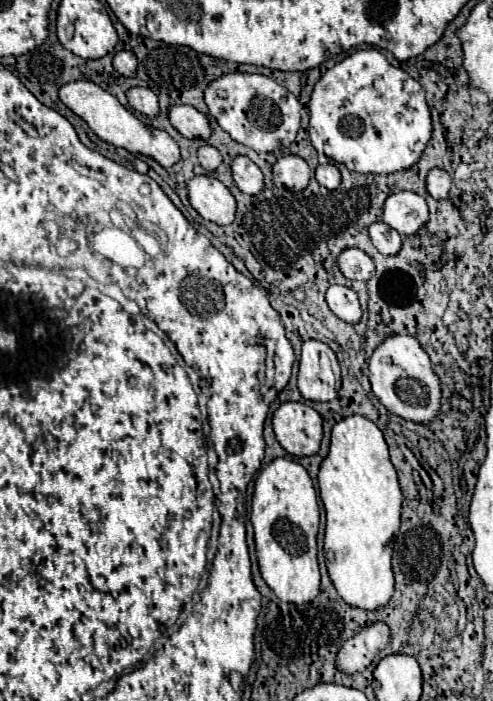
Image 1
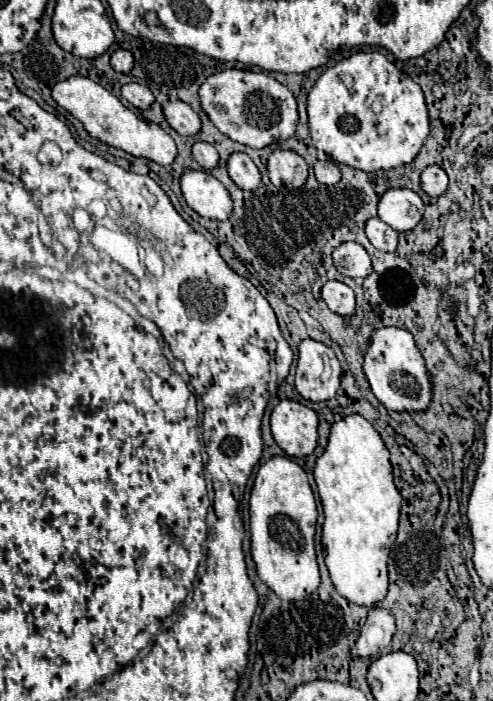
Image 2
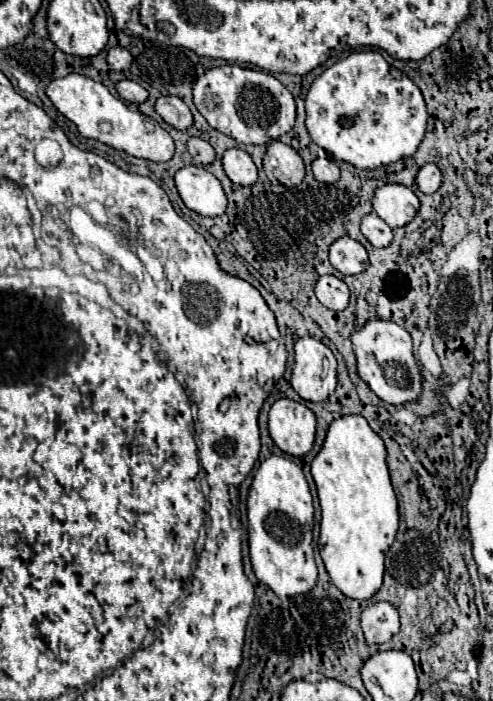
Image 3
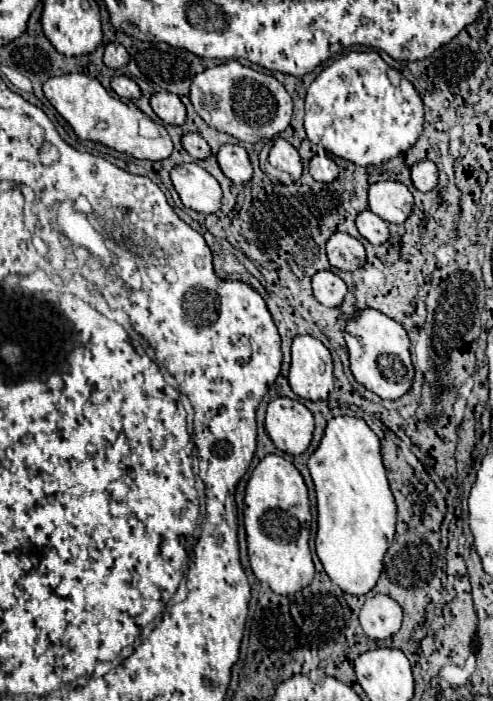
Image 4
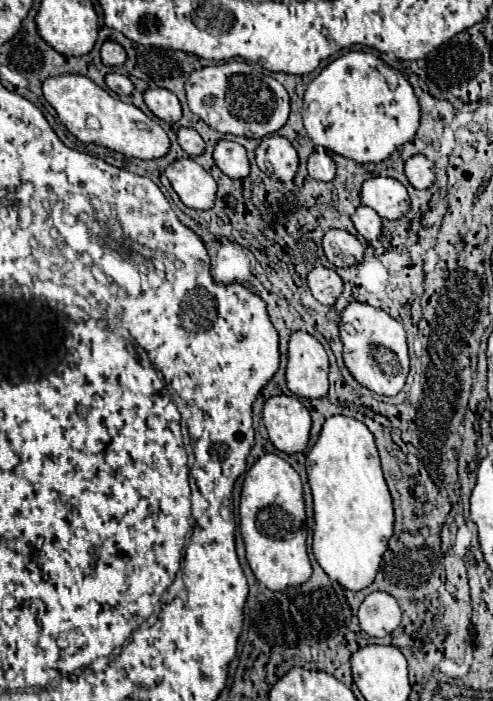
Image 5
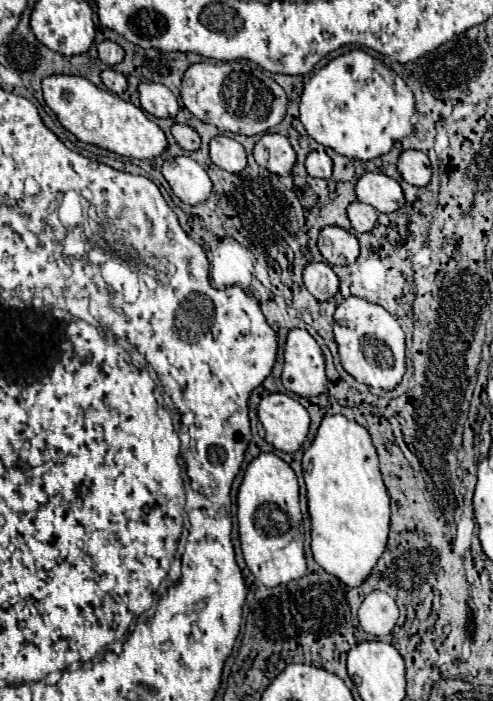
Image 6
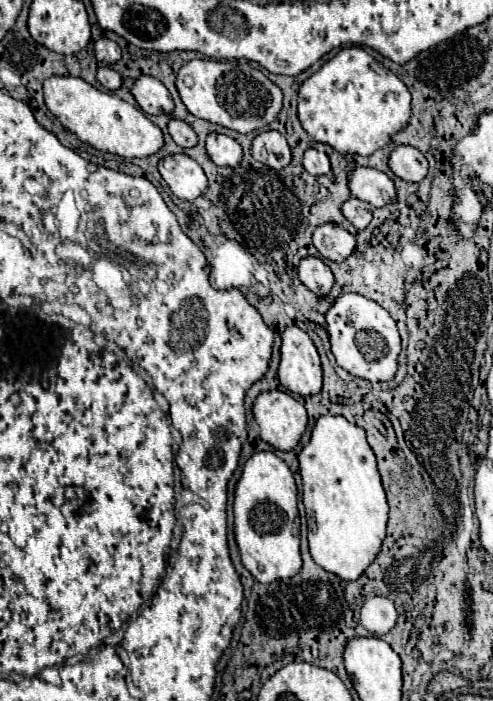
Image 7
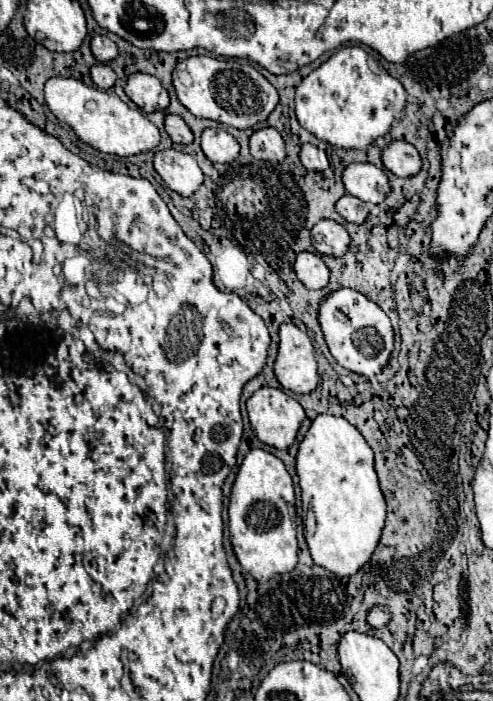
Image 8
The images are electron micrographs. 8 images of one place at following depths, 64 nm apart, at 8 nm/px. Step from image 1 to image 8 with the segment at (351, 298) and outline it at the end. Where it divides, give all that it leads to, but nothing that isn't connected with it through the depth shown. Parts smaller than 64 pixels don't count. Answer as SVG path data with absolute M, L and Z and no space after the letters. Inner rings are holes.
M300 252L300 256L296 256L294 270L298 274L298 280L310 290L320 290L330 280L328 266L322 262L320 256L312 252Z

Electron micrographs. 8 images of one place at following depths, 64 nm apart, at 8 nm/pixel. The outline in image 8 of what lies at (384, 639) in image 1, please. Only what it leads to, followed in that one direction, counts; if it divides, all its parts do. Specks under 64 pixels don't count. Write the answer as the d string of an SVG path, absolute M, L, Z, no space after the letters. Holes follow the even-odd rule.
M374 604L374 606L368 608L366 622L368 622L370 628L376 628L376 630L386 628L390 620L392 620L392 614L390 614L390 610L388 610L386 606L382 606L382 604Z

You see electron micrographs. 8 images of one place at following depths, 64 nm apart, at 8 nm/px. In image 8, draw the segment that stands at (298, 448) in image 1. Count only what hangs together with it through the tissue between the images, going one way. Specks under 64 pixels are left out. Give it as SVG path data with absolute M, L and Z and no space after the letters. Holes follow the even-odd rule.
M260 388L248 402L250 424L260 442L286 450L294 444L302 420L304 408L286 392L278 388Z

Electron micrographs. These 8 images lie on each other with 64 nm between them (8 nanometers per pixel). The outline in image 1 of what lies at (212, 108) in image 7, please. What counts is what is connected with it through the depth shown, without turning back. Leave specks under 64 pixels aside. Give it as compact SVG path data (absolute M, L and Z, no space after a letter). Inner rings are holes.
M226 74L206 88L204 100L222 130L260 154L278 152L290 146L300 130L302 106L296 96L262 74Z

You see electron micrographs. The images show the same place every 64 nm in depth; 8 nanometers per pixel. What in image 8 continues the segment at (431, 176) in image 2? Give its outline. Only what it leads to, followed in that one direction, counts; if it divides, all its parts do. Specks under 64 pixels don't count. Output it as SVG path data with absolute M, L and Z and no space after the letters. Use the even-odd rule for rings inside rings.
M396 140L388 148L384 148L382 162L392 174L396 174L400 178L416 176L422 170L422 158L420 158L418 150L408 142Z

